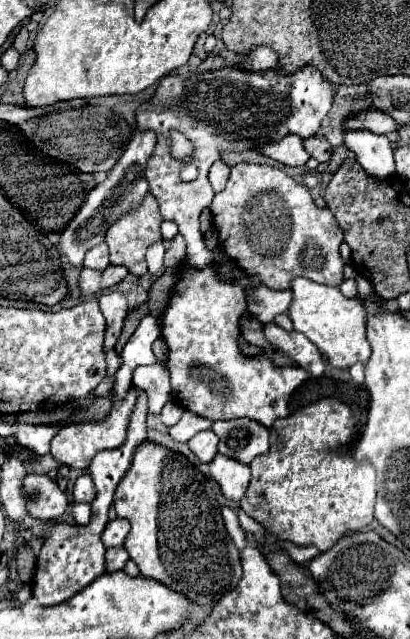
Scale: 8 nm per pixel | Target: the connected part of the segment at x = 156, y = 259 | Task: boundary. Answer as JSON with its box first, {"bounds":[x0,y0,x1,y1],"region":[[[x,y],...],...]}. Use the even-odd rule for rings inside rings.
{"bounds":[146,240,164,274],"region":[[[158,240],[156,244],[152,244],[148,248],[146,262],[148,262],[148,272],[150,274],[156,274],[162,268],[162,264],[164,264],[164,244],[162,244],[162,240]]]}

